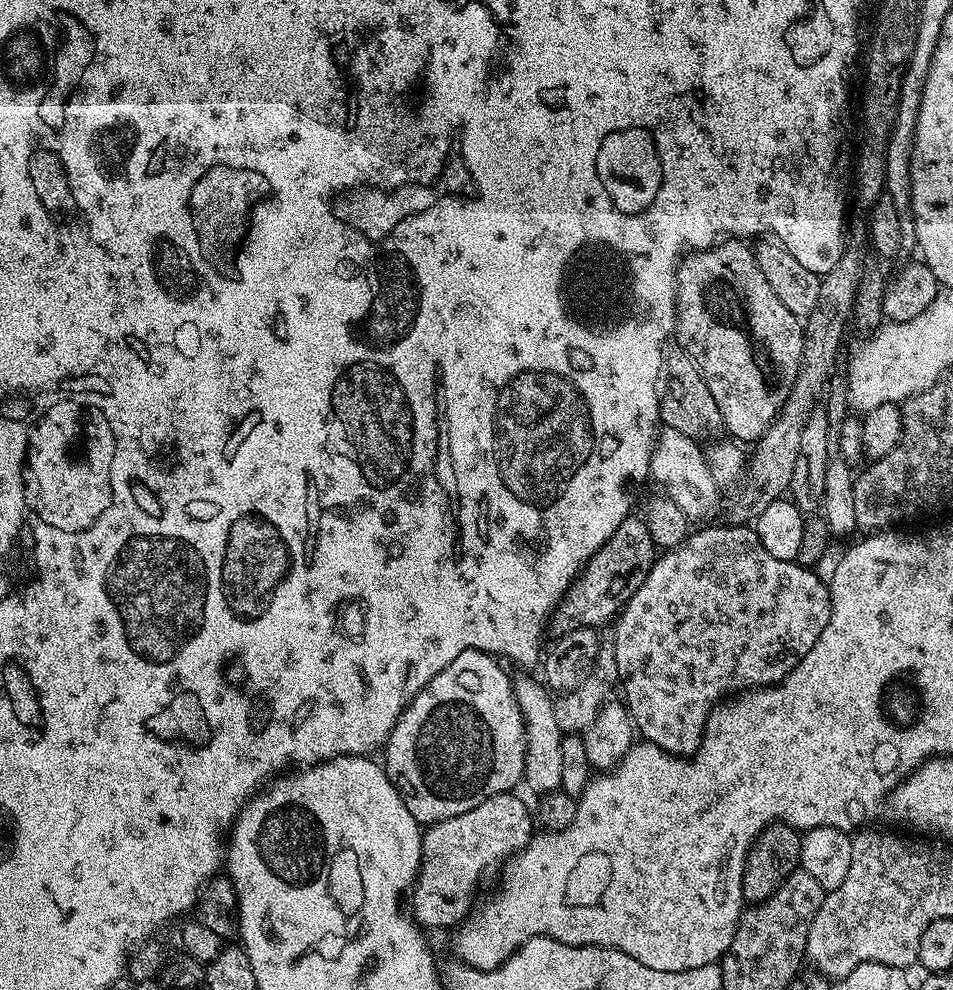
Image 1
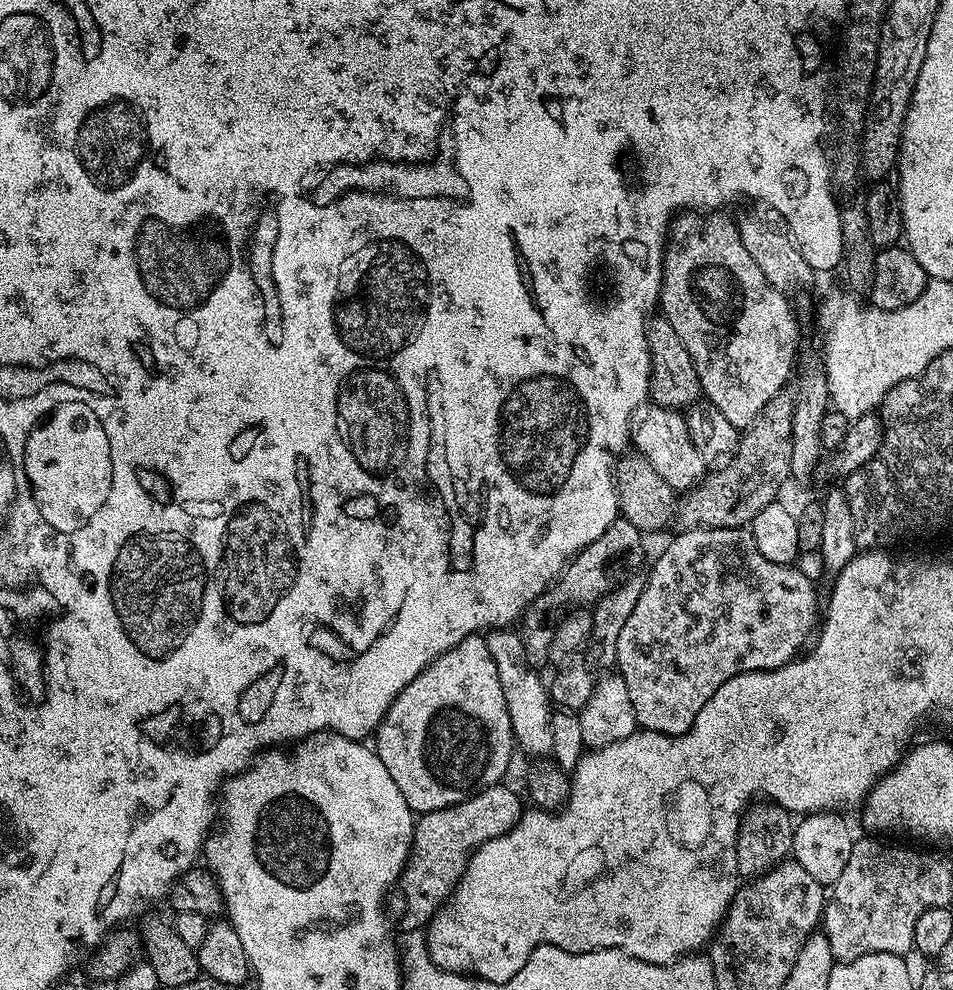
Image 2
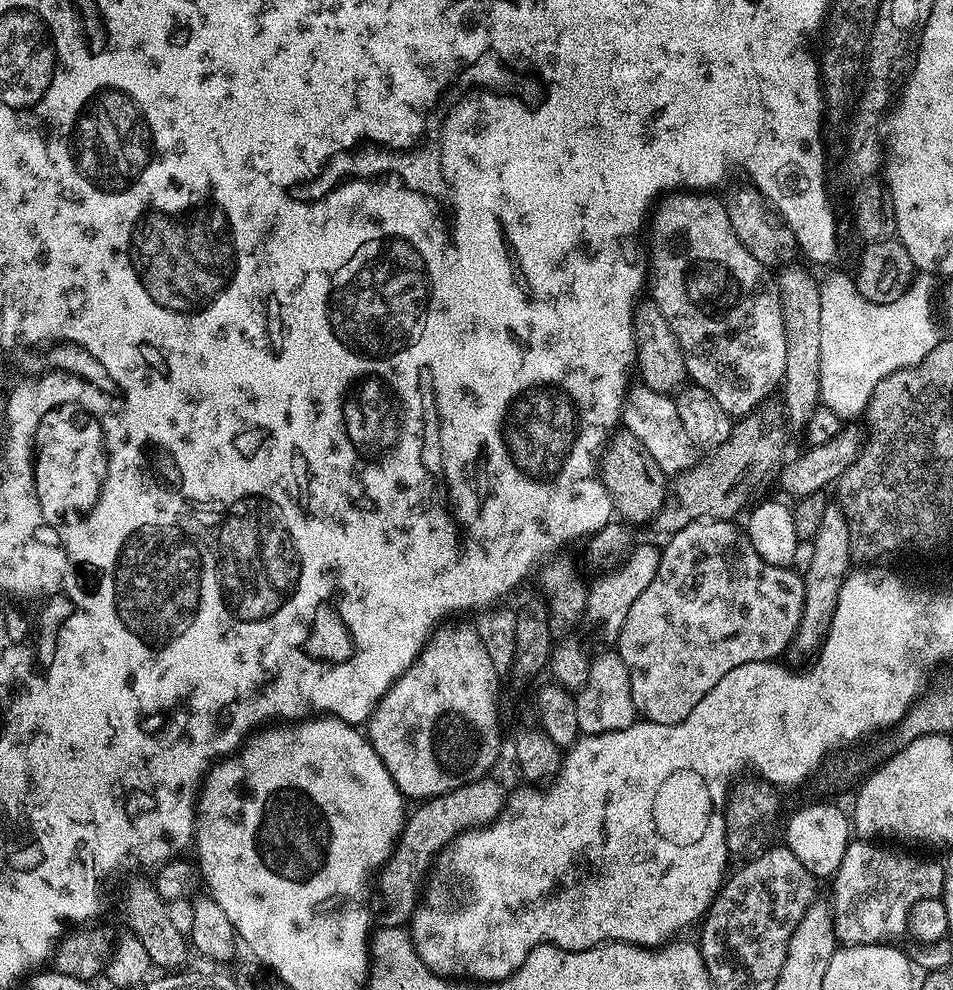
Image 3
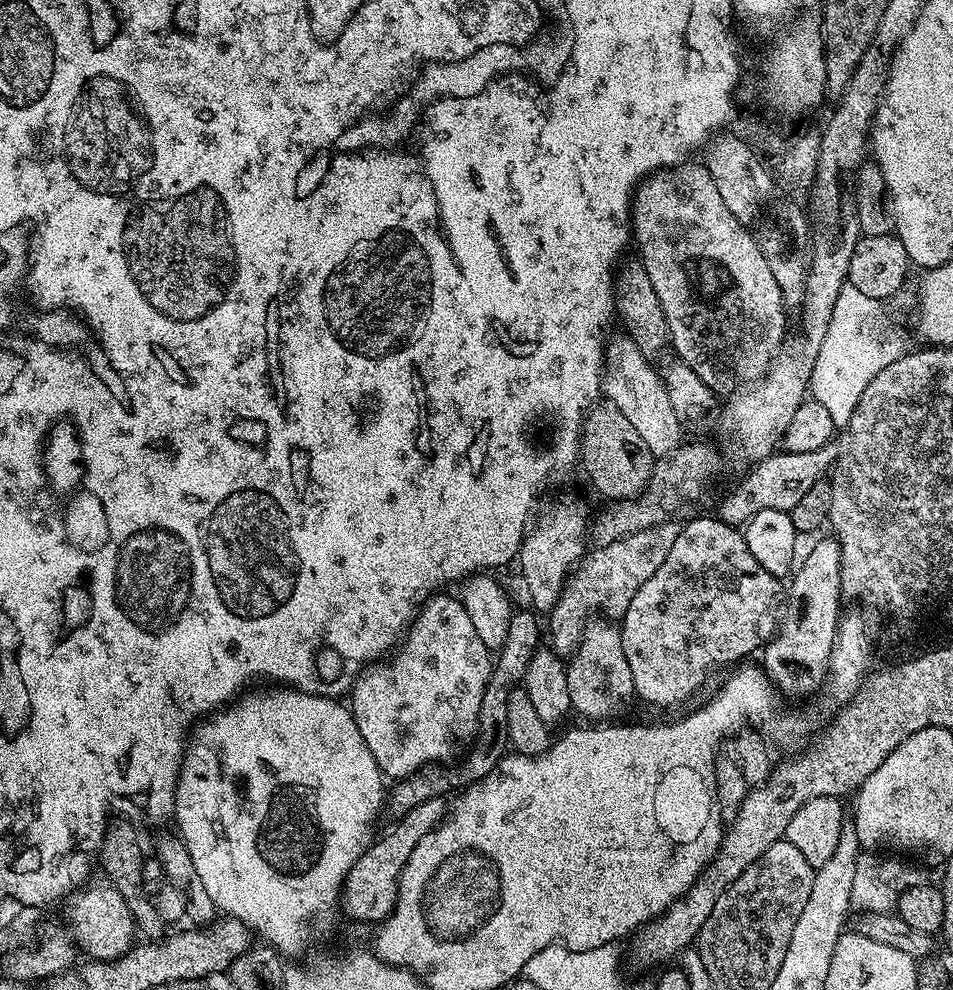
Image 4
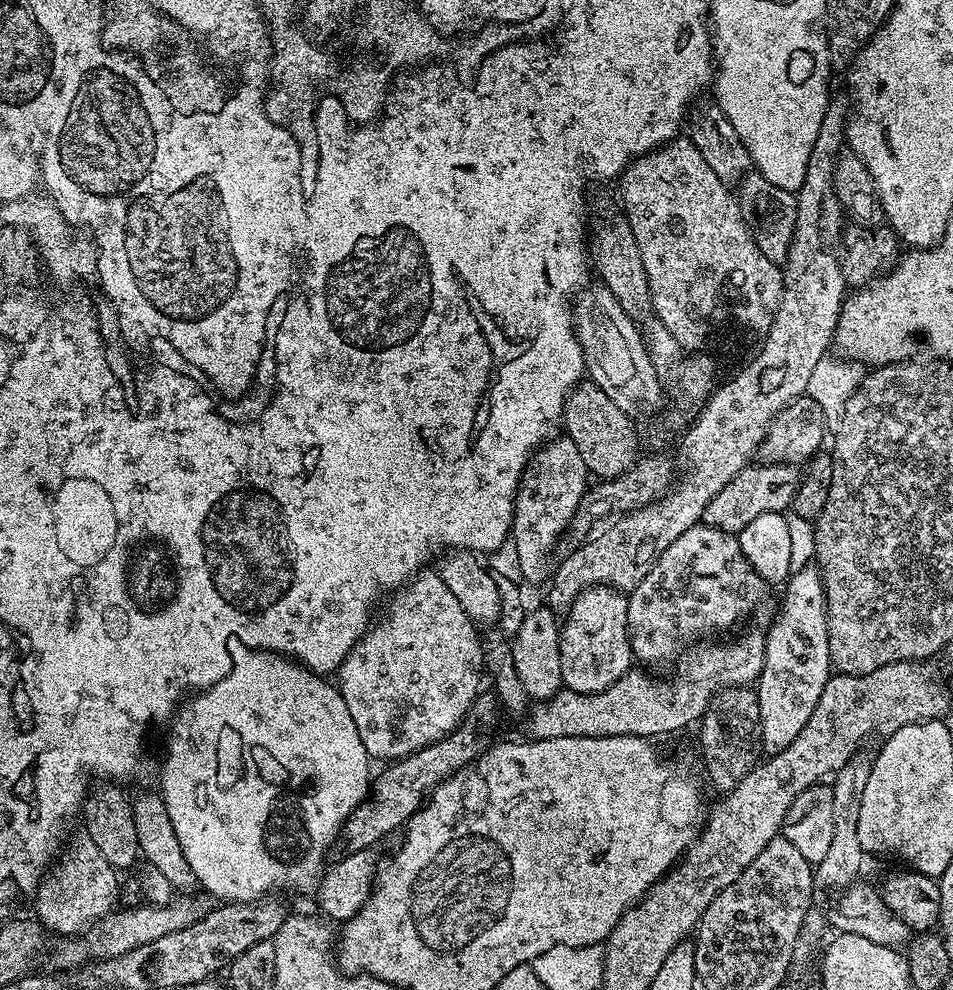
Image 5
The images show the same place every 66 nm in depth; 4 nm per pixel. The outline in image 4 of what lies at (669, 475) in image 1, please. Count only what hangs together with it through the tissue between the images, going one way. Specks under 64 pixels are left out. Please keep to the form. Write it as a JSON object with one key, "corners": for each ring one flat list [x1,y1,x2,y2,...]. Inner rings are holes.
{"corners":[[619,334,606,344,606,367,602,372,602,392,605,397,622,414,626,414,630,426,638,430,638,435,646,446,650,446,653,457,667,458,671,452,680,447,682,425,678,414,674,414,674,406,670,406,670,394,666,394,663,375,655,372,653,365,634,346,627,334]]}

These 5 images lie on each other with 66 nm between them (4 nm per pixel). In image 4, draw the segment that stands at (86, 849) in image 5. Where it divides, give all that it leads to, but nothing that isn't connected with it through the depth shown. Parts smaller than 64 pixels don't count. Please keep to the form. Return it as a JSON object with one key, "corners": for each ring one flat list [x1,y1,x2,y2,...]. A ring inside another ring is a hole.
{"corners":[[100,878,97,884,88,882,79,890,67,897,63,905,66,927,76,941,76,947,85,957,94,960,117,960,125,956,133,947,132,935,137,935,135,919,131,916,130,908,107,879]]}

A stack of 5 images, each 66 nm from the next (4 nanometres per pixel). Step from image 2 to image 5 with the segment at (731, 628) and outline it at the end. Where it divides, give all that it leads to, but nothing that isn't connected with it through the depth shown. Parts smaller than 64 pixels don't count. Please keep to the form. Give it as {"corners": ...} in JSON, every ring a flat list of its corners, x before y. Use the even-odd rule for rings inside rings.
{"corners":[[703,522,696,524,690,530,686,530,686,534,674,538,674,542,670,542,670,546,662,554,662,558,658,558,658,562,650,570,650,574,646,574,646,578,642,578,642,582,638,582,638,586,631,589,628,596,628,633,632,643,632,655,639,663,641,660,644,664,664,664,667,660,675,661,685,649,697,643,698,638,707,637,704,636,707,632,720,632,723,628,732,628,739,620,746,619,763,602,764,591,766,591,766,585,763,578,757,574,754,566,750,566,750,562,746,562,746,554,742,554,742,546,733,533,712,528]]}

